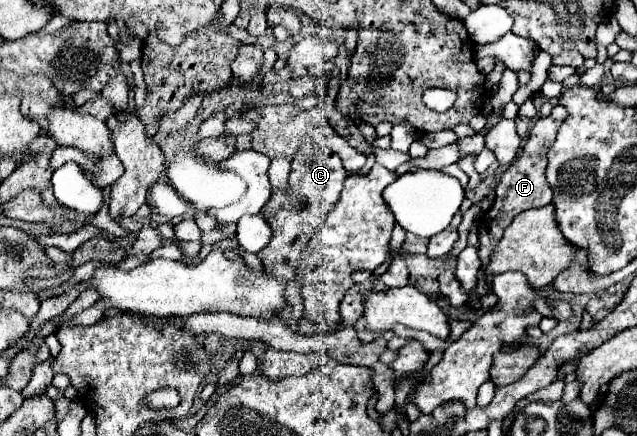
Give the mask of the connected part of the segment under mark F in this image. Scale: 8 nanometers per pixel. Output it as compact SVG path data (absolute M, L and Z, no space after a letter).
M555 105L547 117L539 117L529 131L529 137L523 145L519 159L503 173L499 185L495 187L497 199L491 205L491 209L481 217L481 221L477 225L479 227L479 259L481 259L481 263L487 263L487 255L491 255L491 247L495 247L495 243L503 237L505 227L511 225L511 221L519 213L523 213L527 209L539 209L539 207L545 207L547 203L551 203L551 189L547 187L547 179L545 179L547 149L555 141L555 133L559 129L559 123L563 123L565 117L567 117L567 111L559 105Z

